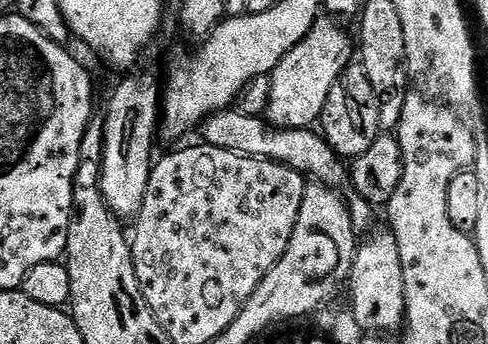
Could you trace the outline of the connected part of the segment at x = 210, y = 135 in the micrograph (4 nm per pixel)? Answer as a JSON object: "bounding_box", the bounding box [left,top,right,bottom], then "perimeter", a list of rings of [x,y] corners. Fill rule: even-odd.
{"bounding_box":[201,109,351,189],"perimeter":[[[237,109],[217,111],[201,124],[205,146],[228,149],[257,159],[274,159],[296,169],[301,175],[335,189],[351,186],[350,172],[342,156],[335,153],[326,136],[308,127],[276,127],[257,115],[246,115]]]}

